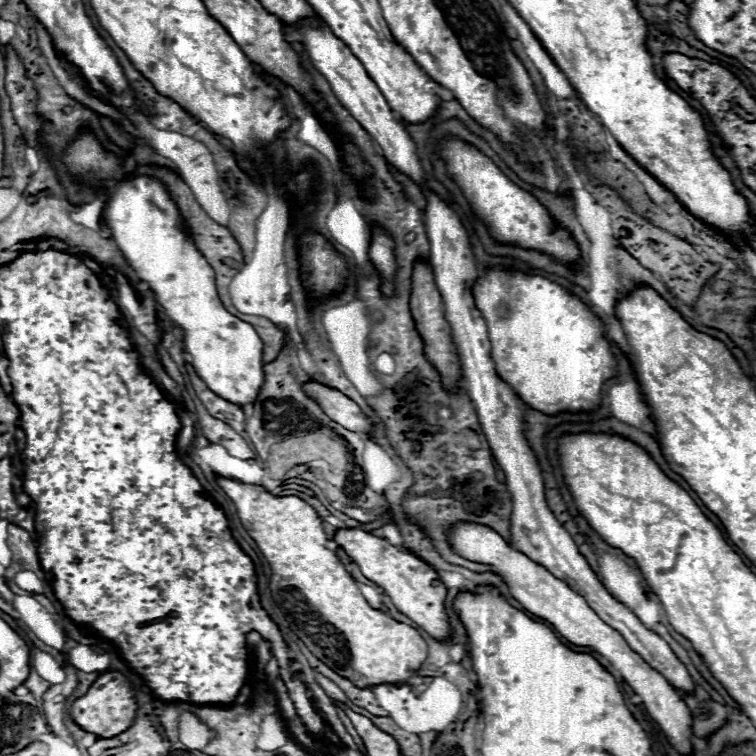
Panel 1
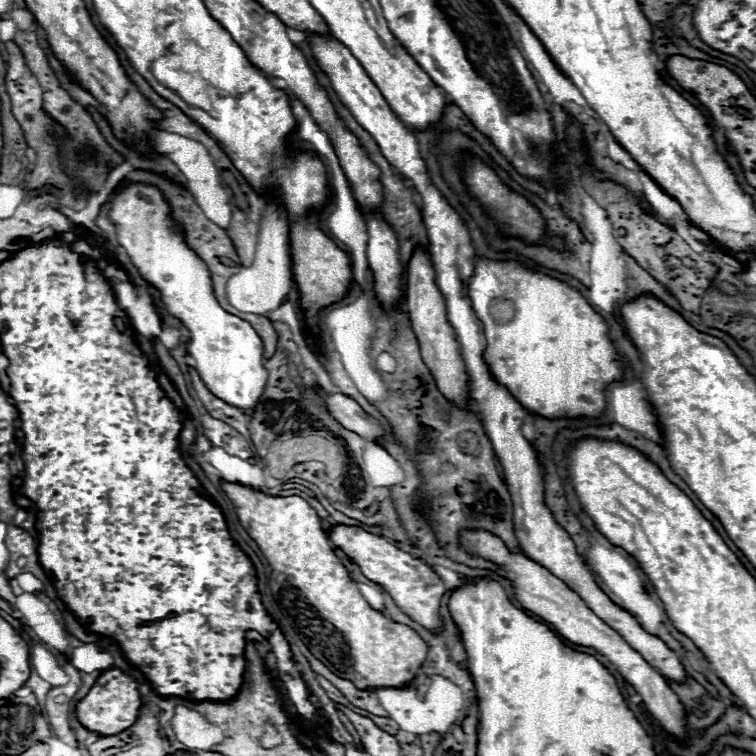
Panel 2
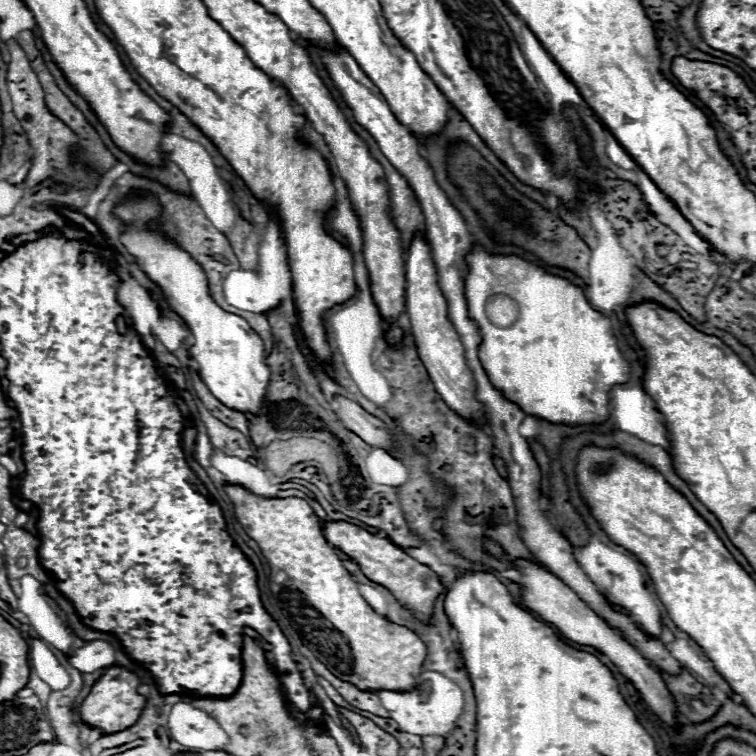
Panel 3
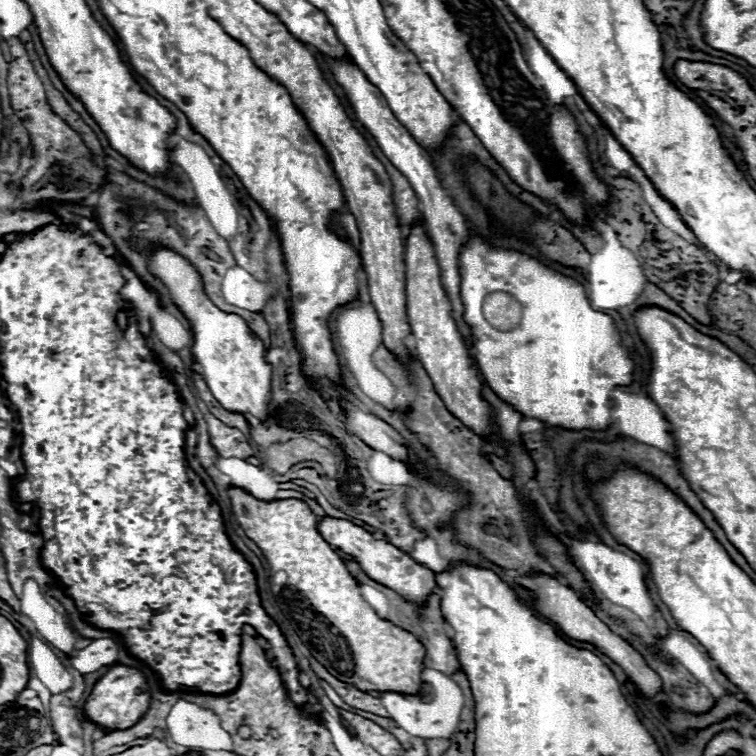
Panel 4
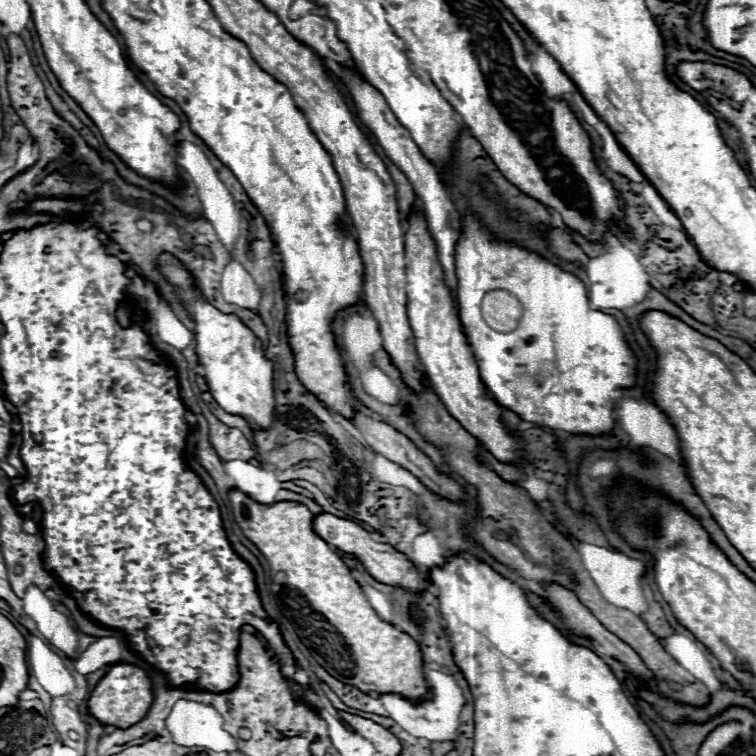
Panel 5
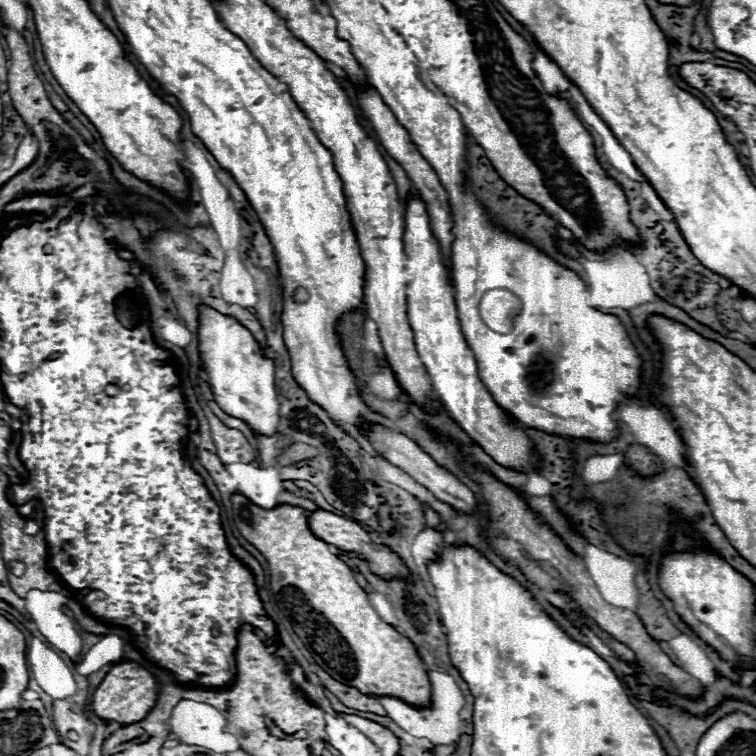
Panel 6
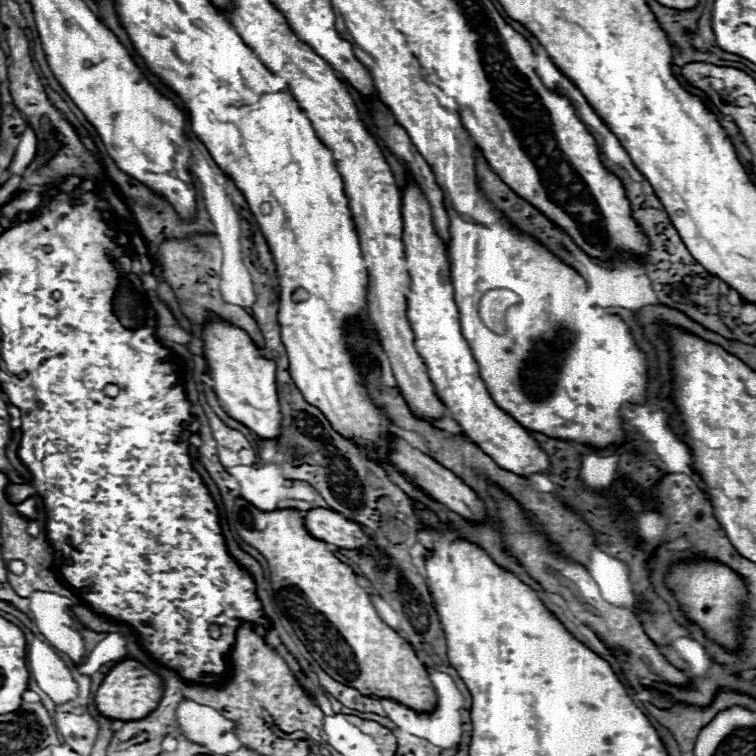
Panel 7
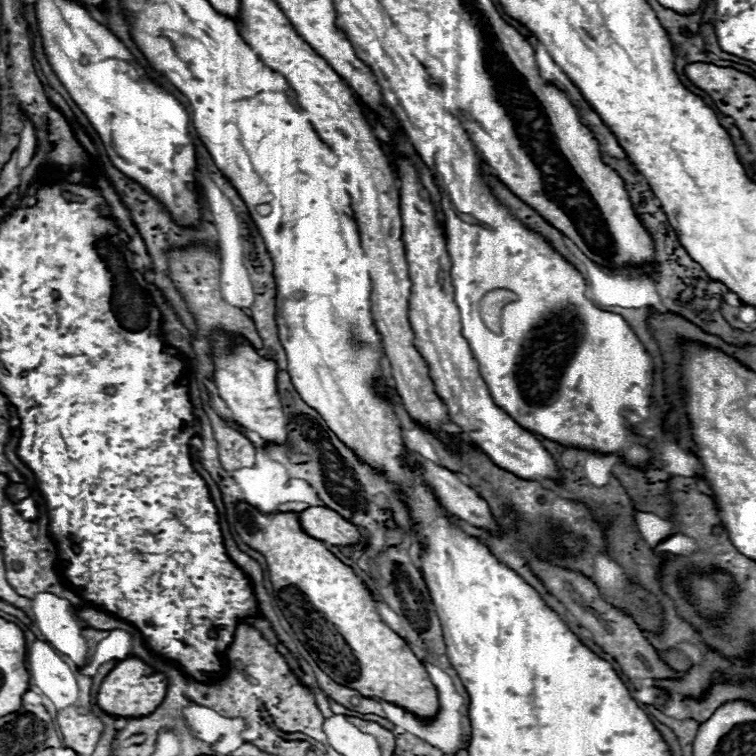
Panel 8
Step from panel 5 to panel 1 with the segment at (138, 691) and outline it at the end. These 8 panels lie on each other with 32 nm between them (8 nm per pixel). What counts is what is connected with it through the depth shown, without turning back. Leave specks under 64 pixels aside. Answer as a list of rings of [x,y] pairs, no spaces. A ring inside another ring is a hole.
[[[110,670],[110,672],[100,674],[96,678],[96,682],[90,686],[88,694],[78,698],[72,704],[72,720],[76,724],[80,724],[86,732],[96,734],[98,738],[112,738],[112,736],[124,732],[128,726],[132,726],[136,708],[138,708],[138,704],[136,704],[136,696],[134,696],[134,688],[130,684],[130,680],[116,670]]]

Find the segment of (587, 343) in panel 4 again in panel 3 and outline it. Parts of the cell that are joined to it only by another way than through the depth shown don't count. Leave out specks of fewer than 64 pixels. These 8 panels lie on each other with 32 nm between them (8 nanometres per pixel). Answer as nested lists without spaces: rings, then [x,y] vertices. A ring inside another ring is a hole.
[[[474,246],[464,260],[468,266],[468,274],[464,278],[468,318],[478,326],[478,334],[482,338],[478,358],[490,384],[500,390],[504,398],[514,402],[526,416],[536,416],[540,420],[566,426],[602,426],[610,416],[608,394],[612,386],[626,384],[630,380],[630,362],[624,360],[622,350],[618,348],[610,318],[592,310],[580,286],[550,274],[536,262],[524,260],[516,254],[490,254],[484,248]],[[492,294],[506,294],[518,302],[520,318],[510,328],[496,328],[486,318],[484,304]]]

